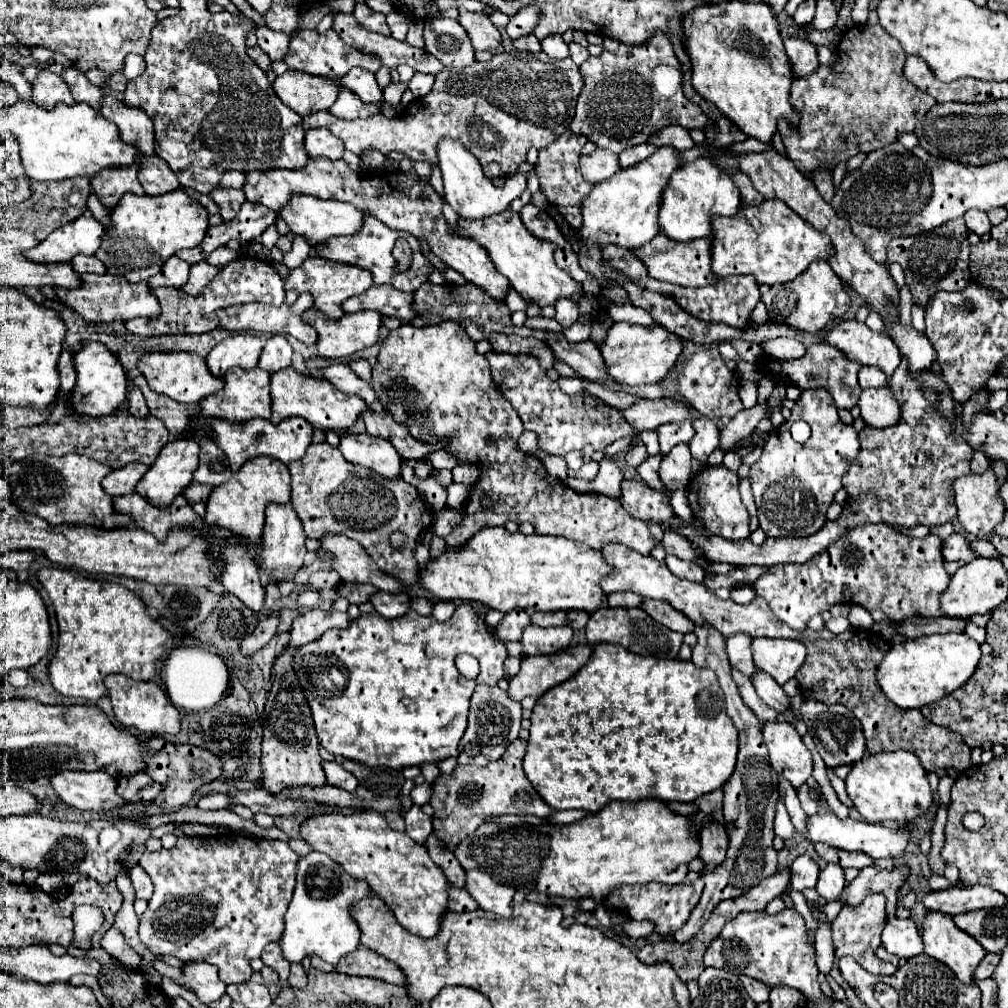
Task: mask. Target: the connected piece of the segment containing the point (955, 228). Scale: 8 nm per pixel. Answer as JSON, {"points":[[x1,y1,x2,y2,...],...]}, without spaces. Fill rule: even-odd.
{"points":[[963,219,943,223,937,229,931,229,915,237,891,239,887,247,887,263,899,263,905,269,905,283,911,287,913,305,927,307,931,301,931,291,961,291,971,283,969,273,969,241,967,225],[915,283,935,283,935,287,915,285]]}

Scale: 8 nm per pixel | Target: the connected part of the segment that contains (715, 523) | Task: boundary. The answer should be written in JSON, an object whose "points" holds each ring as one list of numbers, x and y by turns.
{"points":[[703,465,699,473,687,485,687,499,693,511,693,517,703,523,711,535,719,535,729,541,743,541,749,537,749,513,739,495,739,477,731,473,725,465]]}

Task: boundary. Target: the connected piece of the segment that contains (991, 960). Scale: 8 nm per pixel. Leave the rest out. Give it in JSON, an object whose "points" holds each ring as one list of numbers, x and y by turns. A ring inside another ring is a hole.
{"points":[[987,953,985,959,979,963,979,967,975,971,975,979,987,979,987,977,991,977,993,971,995,971,995,967,997,967,997,963,999,963,999,955,997,953,995,955]]}

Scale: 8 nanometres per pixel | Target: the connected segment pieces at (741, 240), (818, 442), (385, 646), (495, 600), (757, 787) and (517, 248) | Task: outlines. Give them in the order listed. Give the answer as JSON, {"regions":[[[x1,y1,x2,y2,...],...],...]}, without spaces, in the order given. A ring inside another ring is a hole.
{"regions":[[[769,199,755,207,745,205,735,217,713,219,711,269,719,277,749,273,757,279,759,285,787,283,807,271,811,261,829,261,831,255,835,255,831,239,825,233,813,229,811,223,801,219,779,199]],[[823,389,815,391,803,391,801,397,795,401,795,407,791,409,791,417,779,427,779,431,769,431,765,445,761,449,761,457,751,465,749,481,755,495,755,505,759,513,759,527,767,533,767,537,807,537,817,533,825,521,827,521,827,507,831,505,835,493,843,487,843,475,847,473,847,467,855,461,855,455,859,455,859,441,857,431,853,425,847,425,839,419,837,407],[793,421,805,421,811,427,811,437,805,443,797,443,791,437,791,423]],[[463,603,463,605,457,605,455,613,451,619,447,621,437,621,433,617,423,617,419,615,417,611,409,611,407,615,399,617,399,619,383,619,379,617,377,613,367,613,367,615,361,615,359,619,351,621,347,629,331,629,327,631,323,637,319,637,317,641,311,641,311,643,305,643,303,647,299,647,299,651,295,651,295,675,299,677,299,685,305,693,305,699,311,707,311,713,313,713,313,721,315,721,315,731,317,731,317,737,319,737,319,743,333,755,341,755,341,757,347,757,347,759,353,759,353,761,359,761,363,765,387,765,387,767,393,767,393,769,401,769,401,767,409,767,409,765,423,765,423,763,439,763,447,757,457,757,459,755,459,741,465,733,465,727,467,727,467,713,469,713,469,699,473,695,473,687,477,683,485,683,485,685,495,685,499,679,505,677,505,671,503,671,503,661,507,657,507,651,505,651,505,645,503,641,477,617,475,609,469,605,469,603],[459,653,469,653,473,657,477,657,479,665,481,665,481,673,475,681,471,679,465,679,457,667,455,667,455,657]],[[485,527,483,531,475,533,469,539,469,543,465,543,461,549,445,549,439,559,431,561,429,567,421,571,419,583,439,599,479,601,501,613,509,613,515,607,521,609,537,607,543,611,581,609,593,613,603,605,607,597,599,587,599,583,609,573,611,565,607,565,603,553,595,551,593,547,587,547,585,543,575,543,571,539,555,535,537,535,537,533,525,535,521,531,509,533,505,527]],[[695,627,693,631,697,635,697,645,693,647,691,661,697,667,709,667,719,677,719,685,725,693,727,703,727,715,733,719,737,731,739,731,739,755,733,775,723,785,723,815,727,819,727,835,729,835,729,849,727,859,721,867,717,867,711,873,703,875,705,889,701,895,699,905,693,909,687,923,673,935,677,941,685,943,689,941,707,921,713,907,723,899,735,899,747,889,759,885,763,879,775,875,777,871,777,853,773,849,773,817,775,817,775,803,777,803,777,783,779,775,771,769,767,759,767,749,763,745,761,737,761,721,755,719,755,713,743,703,739,689,735,687,735,681,731,679,731,665,725,651,725,637,719,635,719,631,711,627]],[[511,209,485,219,473,219,473,221,459,219,457,235,471,237,479,245,483,245,491,261,495,263,497,271,509,279,509,283,525,301,531,301,539,307,547,307,547,305,555,305,561,297,569,297,575,301,583,297,583,283,577,283,567,271,557,267,553,257,557,247,549,241,541,241,535,235,531,235,521,223,519,215]]]}

